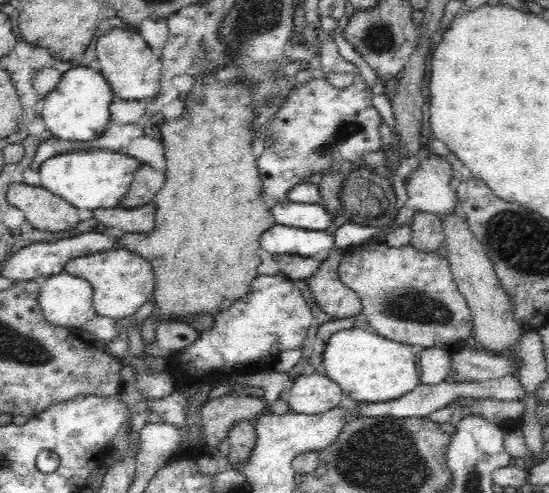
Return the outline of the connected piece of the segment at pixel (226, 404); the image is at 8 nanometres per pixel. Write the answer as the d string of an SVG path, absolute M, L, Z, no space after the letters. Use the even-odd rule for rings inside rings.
M244 393L218 396L201 409L204 443L210 449L217 448L222 440L228 439L229 431L237 423L254 422L267 409L267 403L260 397Z

